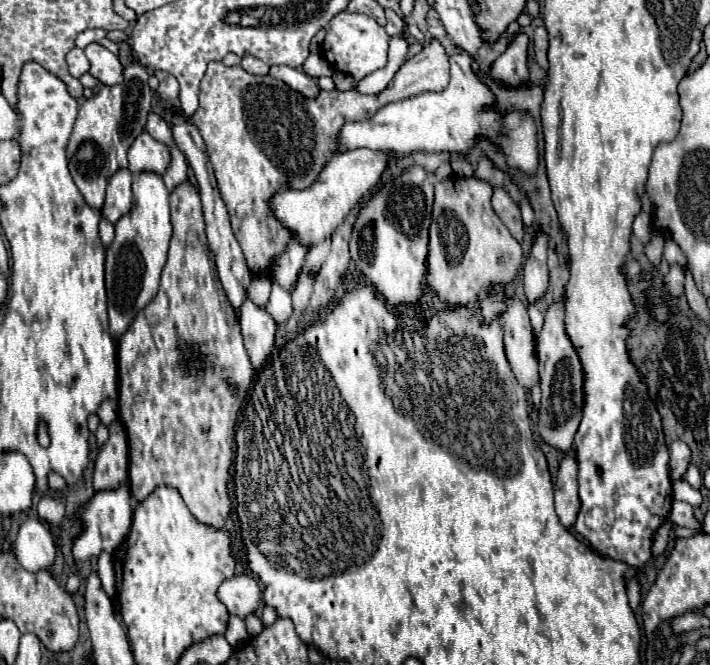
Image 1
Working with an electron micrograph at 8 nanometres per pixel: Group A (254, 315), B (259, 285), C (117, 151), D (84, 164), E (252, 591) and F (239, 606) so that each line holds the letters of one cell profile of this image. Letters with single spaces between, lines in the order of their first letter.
A
B
C D
E F

